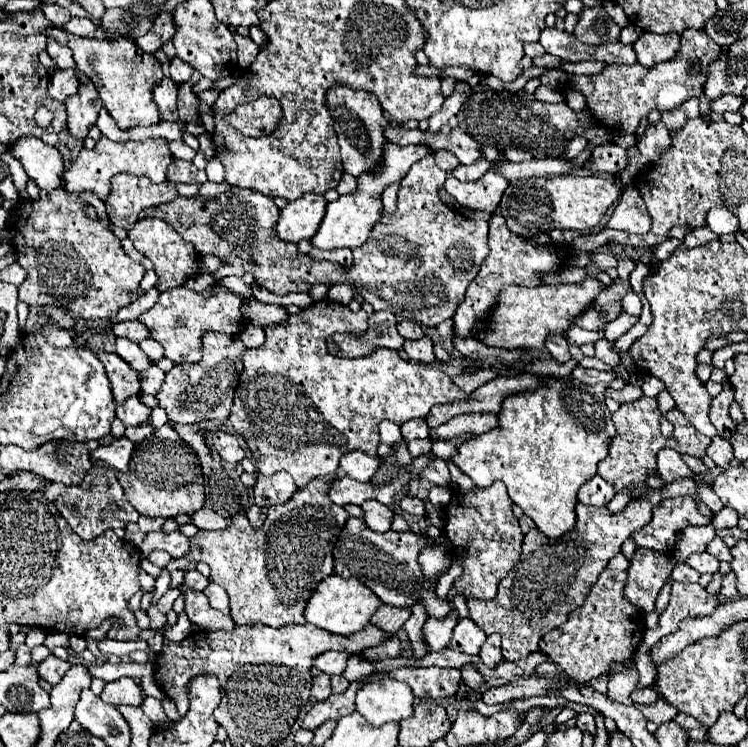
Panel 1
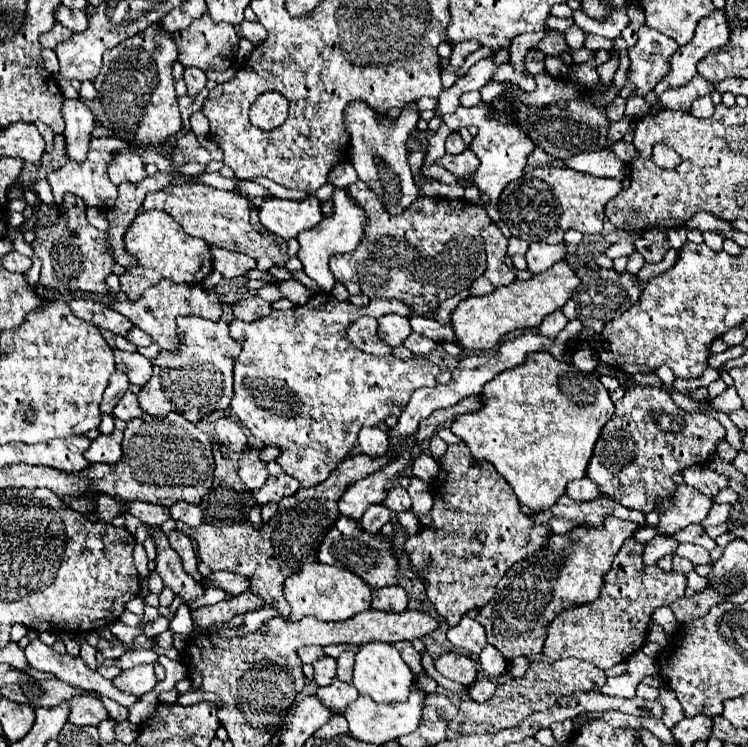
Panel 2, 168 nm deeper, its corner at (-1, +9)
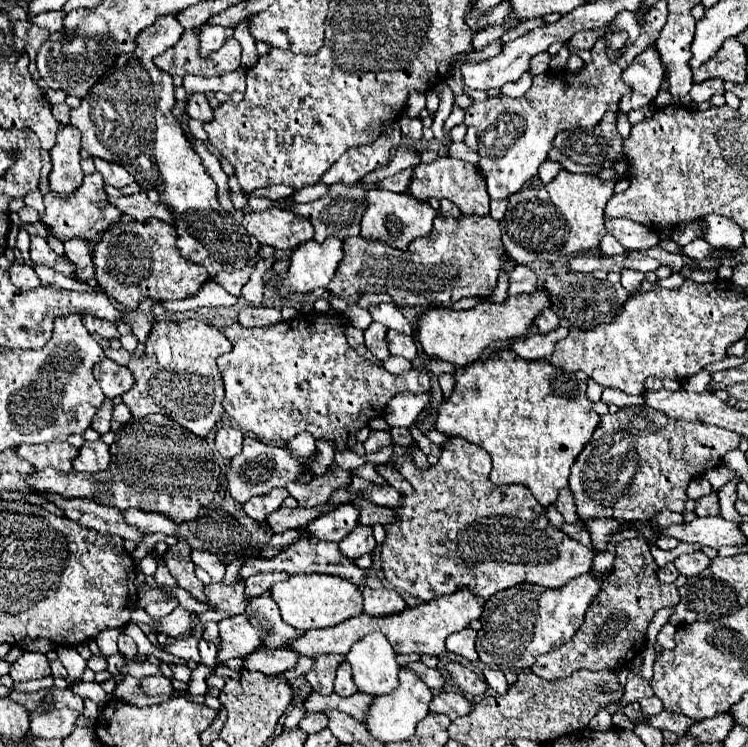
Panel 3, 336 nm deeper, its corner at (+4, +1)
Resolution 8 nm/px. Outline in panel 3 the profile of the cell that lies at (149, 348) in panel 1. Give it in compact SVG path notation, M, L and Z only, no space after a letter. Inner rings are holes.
M117 322L117 328L119 328L119 332L121 332L121 346L127 350L127 352L135 352L135 348L137 348L137 340L135 340L135 336L133 336L133 332L129 330L129 326L125 324L125 322Z

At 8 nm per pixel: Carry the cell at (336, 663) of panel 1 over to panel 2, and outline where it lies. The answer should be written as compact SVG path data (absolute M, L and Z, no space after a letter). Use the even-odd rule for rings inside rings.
M302 646L296 650L296 654L302 660L302 664L314 664L320 656L324 656L320 646Z

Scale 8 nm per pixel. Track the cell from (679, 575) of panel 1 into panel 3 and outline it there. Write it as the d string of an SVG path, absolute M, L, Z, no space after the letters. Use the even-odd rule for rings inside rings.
M669 562L667 566L659 568L657 576L659 576L659 580L661 580L661 582L675 582L675 580L677 580L677 576L679 576L679 572L677 572L675 564L673 564L673 562Z

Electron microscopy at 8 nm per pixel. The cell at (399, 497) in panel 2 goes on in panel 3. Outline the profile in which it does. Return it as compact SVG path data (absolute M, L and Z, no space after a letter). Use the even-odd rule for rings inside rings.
M363 498L355 500L353 504L361 508L361 516L359 516L361 524L367 524L367 526L383 524L385 526L385 524L391 524L391 520L395 520L395 510L393 508L377 506L377 504L371 504L371 502L363 502Z

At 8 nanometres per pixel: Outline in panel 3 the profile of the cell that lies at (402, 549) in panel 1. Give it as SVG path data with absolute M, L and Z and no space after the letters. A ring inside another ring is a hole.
M299 540L291 548L285 548L283 552L279 552L273 558L247 560L243 564L243 568L241 568L241 578L245 580L245 578L249 578L253 574L259 574L259 572L287 572L287 574L311 574L311 572L317 572L317 574L333 574L333 576L341 576L341 578L353 582L359 588L363 588L365 580L367 580L367 570L359 568L355 564L355 560L347 560L347 556L343 556L339 552L339 544L331 544L327 540Z

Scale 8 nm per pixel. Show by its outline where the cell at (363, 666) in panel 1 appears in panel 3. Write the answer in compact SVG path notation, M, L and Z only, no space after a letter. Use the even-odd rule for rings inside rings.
M345 660L345 662L341 662L339 668L337 668L335 694L339 694L339 696L351 696L351 694L355 694L355 692L357 692L357 688L355 688L353 678L351 678L351 666L349 666L347 660Z

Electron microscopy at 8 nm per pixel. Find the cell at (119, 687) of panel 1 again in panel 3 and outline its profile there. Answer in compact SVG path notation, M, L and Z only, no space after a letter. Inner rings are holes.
M155 674L155 676L145 676L145 678L141 678L139 688L141 688L141 692L147 694L147 696L159 696L159 694L171 694L171 692L173 692L171 682L169 682L163 674Z

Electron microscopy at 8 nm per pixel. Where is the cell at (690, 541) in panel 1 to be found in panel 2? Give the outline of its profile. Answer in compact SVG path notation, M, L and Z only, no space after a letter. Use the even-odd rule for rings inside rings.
M714 504L714 506L710 508L708 518L702 522L702 526L706 528L706 526L724 524L724 520L728 520L728 516L730 516L730 510L732 510L732 506L730 506L730 504Z

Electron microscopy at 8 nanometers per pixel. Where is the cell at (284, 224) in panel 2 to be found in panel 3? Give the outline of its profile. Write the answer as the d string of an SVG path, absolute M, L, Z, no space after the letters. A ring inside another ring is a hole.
M161 16L159 20L155 20L155 24L153 24L151 28L145 28L145 30L135 38L135 50L129 52L129 54L117 56L115 64L103 74L103 78L101 78L101 80L87 92L87 96L81 100L81 106L71 110L71 124L81 130L81 146L83 146L91 156L99 156L99 158L105 158L105 160L109 160L109 162L121 162L123 168L127 168L127 170L135 176L135 182L137 182L141 188L145 188L145 190L157 188L157 190L161 192L161 202L167 204L167 206L173 210L175 228L177 228L177 234L179 234L179 244L177 244L177 246L179 246L181 256L191 258L191 260L195 260L195 262L203 264L203 266L207 268L207 272L211 274L211 278L213 278L215 274L219 274L219 272L223 272L223 270L241 270L241 268L259 252L259 244L269 244L269 246L273 246L273 248L291 250L291 248L295 248L297 244L311 240L311 238L313 238L313 226L311 226L311 222L305 220L303 216L299 216L299 214L295 214L295 212L291 212L291 210L281 210L281 208L277 208L277 212L275 212L275 210L263 210L263 212L261 212L261 222L241 222L239 214L225 214L225 210L221 208L221 204L219 204L217 198L215 198L215 194L217 194L215 182L213 182L211 176L205 172L205 168L203 168L203 164L201 164L201 158L199 158L197 152L191 148L191 144L189 144L187 136L183 134L183 130L181 130L179 122L175 120L175 116L171 116L171 106L175 106L175 84L173 84L173 78L171 78L169 72L163 72L163 70L155 68L155 62L153 62L153 58L155 58L157 54L165 52L169 46L175 46L175 44L179 42L181 34L183 34L183 28L181 28L179 22L175 20L175 16Z

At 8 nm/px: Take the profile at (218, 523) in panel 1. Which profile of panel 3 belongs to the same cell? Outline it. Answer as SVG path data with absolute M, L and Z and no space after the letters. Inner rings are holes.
M125 510L123 512L129 524L137 524L141 532L151 534L151 532L165 532L169 536L179 534L179 524L175 524L171 518L165 518L161 514L149 514L141 510Z

